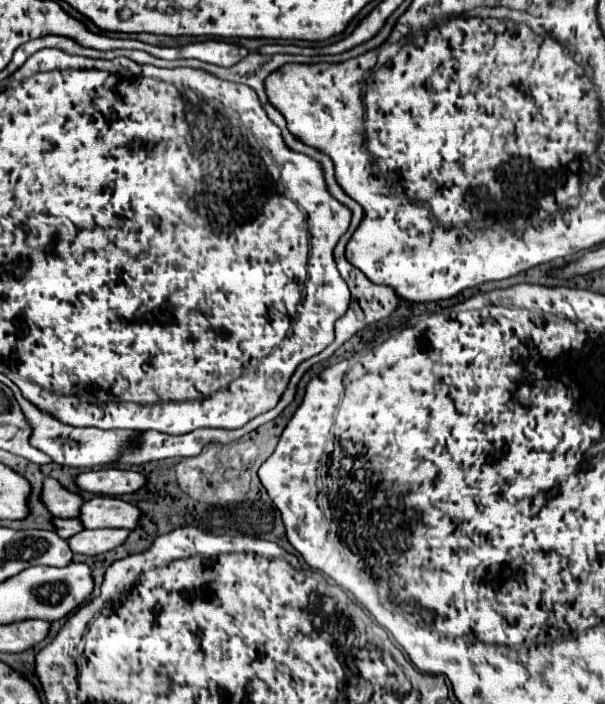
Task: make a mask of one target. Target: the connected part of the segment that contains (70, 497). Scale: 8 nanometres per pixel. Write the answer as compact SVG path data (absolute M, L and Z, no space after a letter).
M45 478L41 488L41 502L57 518L75 518L83 498L65 490L57 480Z

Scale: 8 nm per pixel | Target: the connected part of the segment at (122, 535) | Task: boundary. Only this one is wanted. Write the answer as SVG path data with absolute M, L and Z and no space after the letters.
M81 530L75 536L67 538L67 544L73 554L97 556L123 544L127 534L129 530Z

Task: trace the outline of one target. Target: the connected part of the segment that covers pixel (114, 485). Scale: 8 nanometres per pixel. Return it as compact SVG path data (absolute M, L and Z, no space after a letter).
M103 468L93 472L83 472L75 476L79 490L101 494L101 496L123 496L137 492L145 484L145 476L131 470Z

